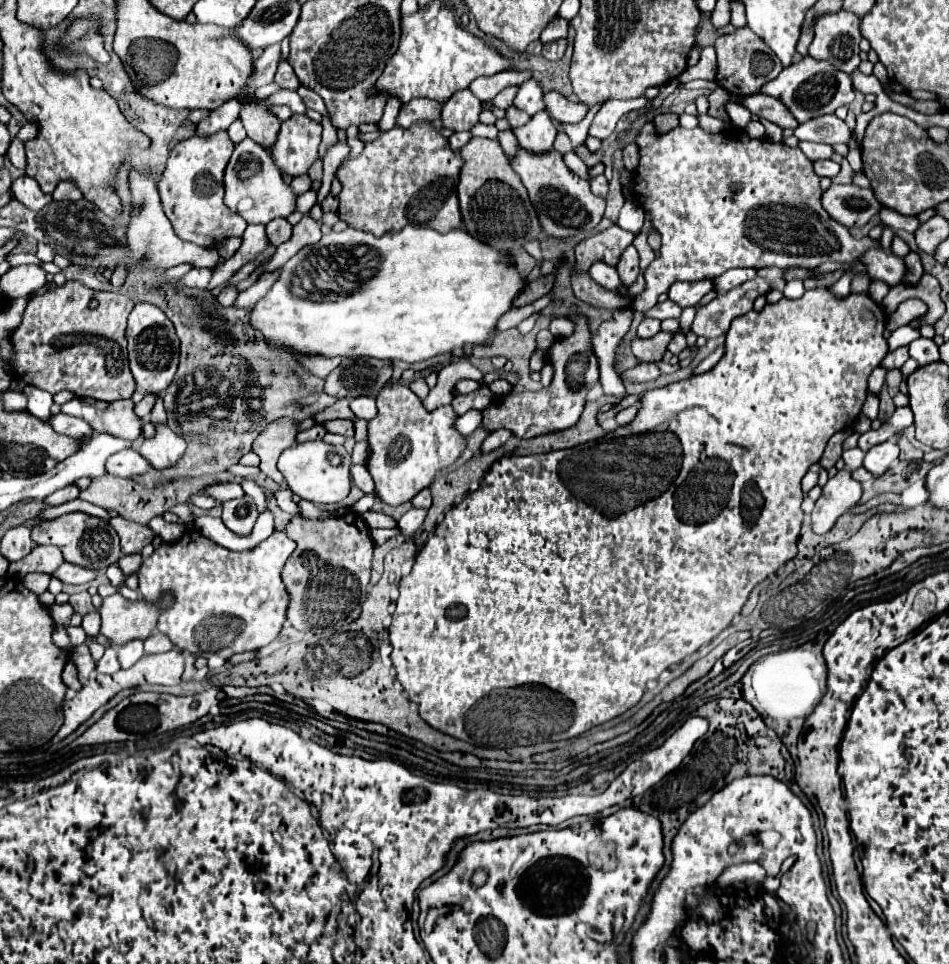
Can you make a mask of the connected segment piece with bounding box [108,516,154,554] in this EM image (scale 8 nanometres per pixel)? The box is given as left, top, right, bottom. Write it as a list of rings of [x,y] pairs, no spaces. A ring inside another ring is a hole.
[[[122,516],[110,518],[108,524],[118,532],[124,554],[138,554],[146,544],[150,544],[154,540],[154,534],[148,526],[140,526]]]

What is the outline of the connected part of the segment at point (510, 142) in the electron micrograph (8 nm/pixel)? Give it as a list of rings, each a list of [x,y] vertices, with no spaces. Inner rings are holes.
[[[500,130],[498,132],[498,142],[502,144],[502,148],[504,148],[504,152],[512,158],[512,154],[516,154],[516,136],[512,134],[512,130]]]

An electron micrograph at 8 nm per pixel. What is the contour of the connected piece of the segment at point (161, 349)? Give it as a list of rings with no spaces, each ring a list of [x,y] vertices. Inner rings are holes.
[[[150,302],[136,304],[128,318],[126,338],[128,338],[128,360],[132,376],[136,380],[136,388],[154,394],[166,390],[176,376],[180,360],[180,340],[168,316],[164,316],[164,312]]]

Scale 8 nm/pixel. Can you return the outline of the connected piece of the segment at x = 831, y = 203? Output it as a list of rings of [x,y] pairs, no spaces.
[[[832,184],[822,194],[822,206],[832,220],[846,228],[864,226],[882,208],[870,188],[856,184]]]

